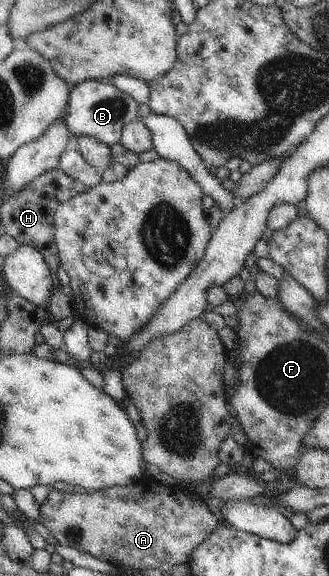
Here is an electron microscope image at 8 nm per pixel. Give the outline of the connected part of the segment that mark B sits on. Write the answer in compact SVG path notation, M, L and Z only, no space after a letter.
M85 80L72 87L64 110L67 112L62 113L65 114L63 122L67 124L69 136L91 136L109 147L120 143L123 128L139 118L139 104L129 94L118 90L111 82L100 80Z

